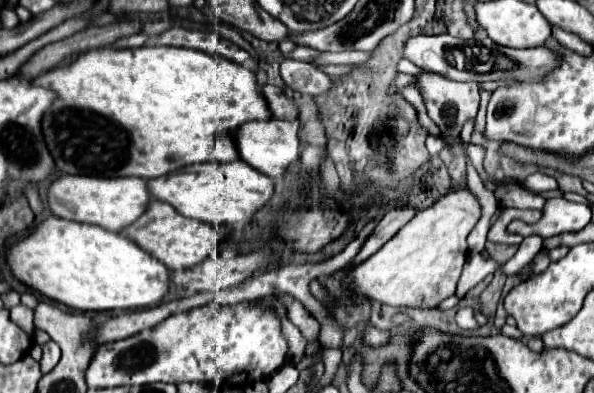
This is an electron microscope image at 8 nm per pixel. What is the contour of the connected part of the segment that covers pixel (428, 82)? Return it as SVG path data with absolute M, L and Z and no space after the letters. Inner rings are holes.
M428 72L420 74L418 82L420 82L420 94L424 96L424 102L428 108L428 116L440 128L440 134L442 134L446 146L452 148L452 156L460 156L464 152L462 142L460 142L460 146L456 146L456 144L460 140L462 126L468 120L476 120L476 114L478 114L478 102L480 102L478 84L476 82L454 82L450 78L444 78L438 74L428 74Z

